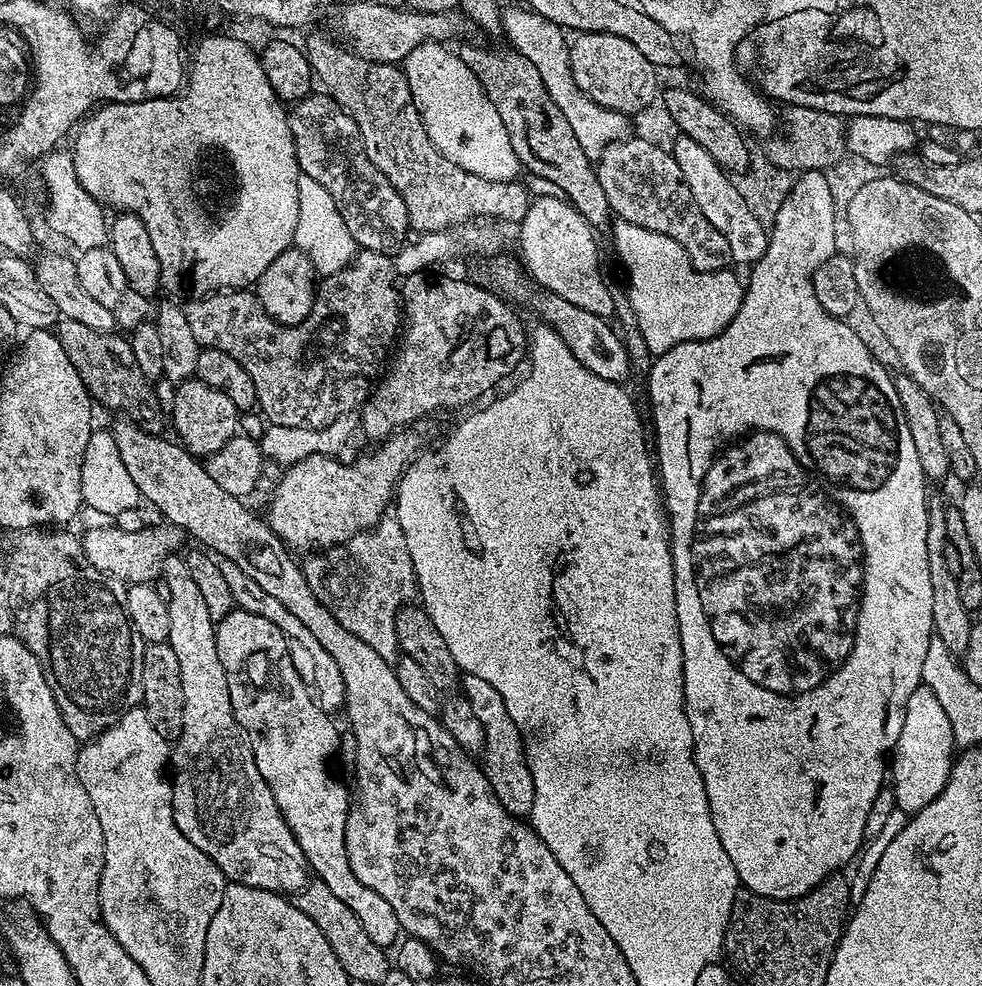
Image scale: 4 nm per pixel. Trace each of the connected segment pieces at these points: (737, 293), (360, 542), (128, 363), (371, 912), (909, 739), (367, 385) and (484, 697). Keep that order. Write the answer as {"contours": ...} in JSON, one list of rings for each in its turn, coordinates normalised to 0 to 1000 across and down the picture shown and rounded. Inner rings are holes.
{"contours":[[[[633,222],[622,228],[622,235],[627,260],[640,275],[640,308],[665,362],[695,347],[730,341],[752,318],[760,292],[745,274],[713,276],[686,241]]],[[[392,525],[373,540],[367,540],[346,553],[344,562],[322,562],[311,567],[308,575],[310,584],[316,590],[316,598],[340,623],[340,627],[360,647],[369,647],[381,663],[396,671],[404,668],[407,652],[403,646],[403,628],[407,618],[419,614],[426,604],[424,579],[422,570],[418,570],[418,558],[413,554],[413,542],[409,542],[409,533],[402,525]]],[[[62,324],[55,336],[59,347],[63,347],[63,355],[67,355],[67,363],[71,363],[75,375],[79,375],[79,383],[84,383],[91,402],[101,413],[103,410],[114,418],[123,418],[127,427],[143,431],[149,438],[168,437],[169,422],[163,417],[160,395],[155,395],[158,394],[156,386],[145,379],[134,350],[122,342],[125,340],[92,335],[92,331],[84,331],[84,327],[67,324]]],[[[237,619],[230,623],[230,627],[222,630],[220,650],[222,668],[226,670],[226,680],[230,680],[230,696],[234,700],[234,716],[238,728],[244,733],[253,754],[257,757],[263,785],[267,785],[271,797],[275,797],[275,805],[279,805],[279,813],[283,815],[287,830],[291,830],[303,858],[308,858],[315,881],[320,885],[321,891],[336,899],[336,904],[349,917],[356,919],[356,924],[365,930],[365,935],[379,954],[385,955],[387,961],[398,962],[409,949],[405,927],[401,927],[401,922],[397,915],[393,915],[393,911],[381,907],[377,899],[369,899],[369,895],[360,890],[352,868],[350,843],[356,818],[356,803],[354,807],[353,801],[338,788],[338,783],[334,780],[334,774],[340,771],[346,758],[346,742],[338,735],[339,727],[323,716],[318,709],[318,703],[308,692],[297,670],[297,657],[293,646],[287,639],[283,639],[283,635],[279,635],[279,631],[263,623]]],[[[939,694],[924,709],[919,738],[914,744],[912,758],[906,764],[906,798],[915,822],[902,829],[898,842],[889,852],[883,853],[882,859],[877,863],[874,869],[876,877],[872,880],[872,894],[869,891],[864,899],[865,918],[871,919],[878,915],[878,907],[886,895],[886,886],[890,886],[890,878],[894,878],[902,858],[910,854],[914,842],[919,842],[919,838],[925,833],[926,826],[947,817],[947,813],[951,813],[951,809],[959,805],[971,774],[974,758],[969,735],[958,713],[948,700]]],[[[364,255],[352,271],[325,285],[316,318],[299,331],[279,327],[279,323],[267,314],[267,306],[263,306],[257,294],[225,294],[192,303],[186,309],[189,328],[205,353],[234,359],[234,363],[238,363],[238,367],[255,379],[263,418],[273,430],[331,434],[345,422],[362,419],[379,401],[380,392],[400,356],[409,329],[409,301],[405,280],[403,284],[403,268],[399,264],[402,263],[393,256]]],[[[477,692],[473,696],[471,707],[479,717],[484,718],[485,724],[497,740],[497,755],[491,764],[491,778],[497,796],[501,798],[507,813],[520,828],[537,829],[544,817],[544,789],[540,785],[536,765],[526,751],[525,740],[513,722],[509,706],[506,706],[501,698],[489,694]]]]}

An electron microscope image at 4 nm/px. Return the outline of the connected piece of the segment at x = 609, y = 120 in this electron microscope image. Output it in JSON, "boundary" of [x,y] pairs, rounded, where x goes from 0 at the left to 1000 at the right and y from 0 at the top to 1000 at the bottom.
{"boundary":[[[526,5],[526,7],[514,7],[510,11],[509,28],[516,39],[514,42],[518,48],[532,55],[544,67],[548,77],[552,79],[553,86],[556,87],[557,94],[560,95],[561,102],[575,117],[585,140],[593,152],[597,152],[599,158],[610,160],[613,152],[617,152],[617,148],[641,137],[641,119],[636,115],[609,108],[609,103],[605,103],[590,91],[584,79],[584,72],[580,71],[580,45],[578,39],[575,39],[577,35],[566,23],[552,18],[543,9]]]}

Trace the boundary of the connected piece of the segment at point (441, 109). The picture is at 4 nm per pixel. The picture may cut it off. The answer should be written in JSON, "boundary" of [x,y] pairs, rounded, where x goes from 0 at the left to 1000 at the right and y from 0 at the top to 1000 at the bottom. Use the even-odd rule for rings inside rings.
{"boundary":[[[448,43],[422,47],[409,62],[422,108],[432,125],[438,144],[462,168],[499,181],[503,185],[526,182],[532,174],[527,156],[519,148],[519,136],[511,128],[511,120],[494,95],[492,87],[482,75],[471,56],[462,54]]]}

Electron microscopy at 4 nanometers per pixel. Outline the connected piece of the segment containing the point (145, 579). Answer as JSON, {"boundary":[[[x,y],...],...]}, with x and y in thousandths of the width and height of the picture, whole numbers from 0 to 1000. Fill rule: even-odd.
{"boundary":[[[168,530],[166,534],[149,533],[136,542],[131,542],[129,538],[120,538],[117,533],[86,540],[86,565],[90,567],[92,574],[109,584],[115,584],[117,588],[125,588],[127,593],[156,591],[166,581],[169,566],[182,557],[179,555],[185,547],[183,537],[178,535],[176,531]]]}

